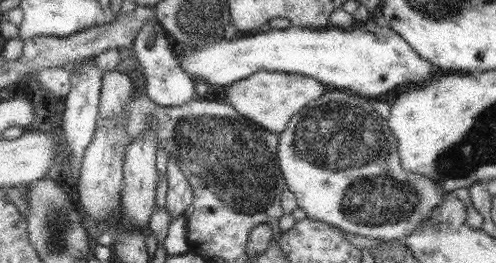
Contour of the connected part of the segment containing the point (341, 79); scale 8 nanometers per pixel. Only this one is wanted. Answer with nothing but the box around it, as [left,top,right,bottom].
[173,19,434,97]

